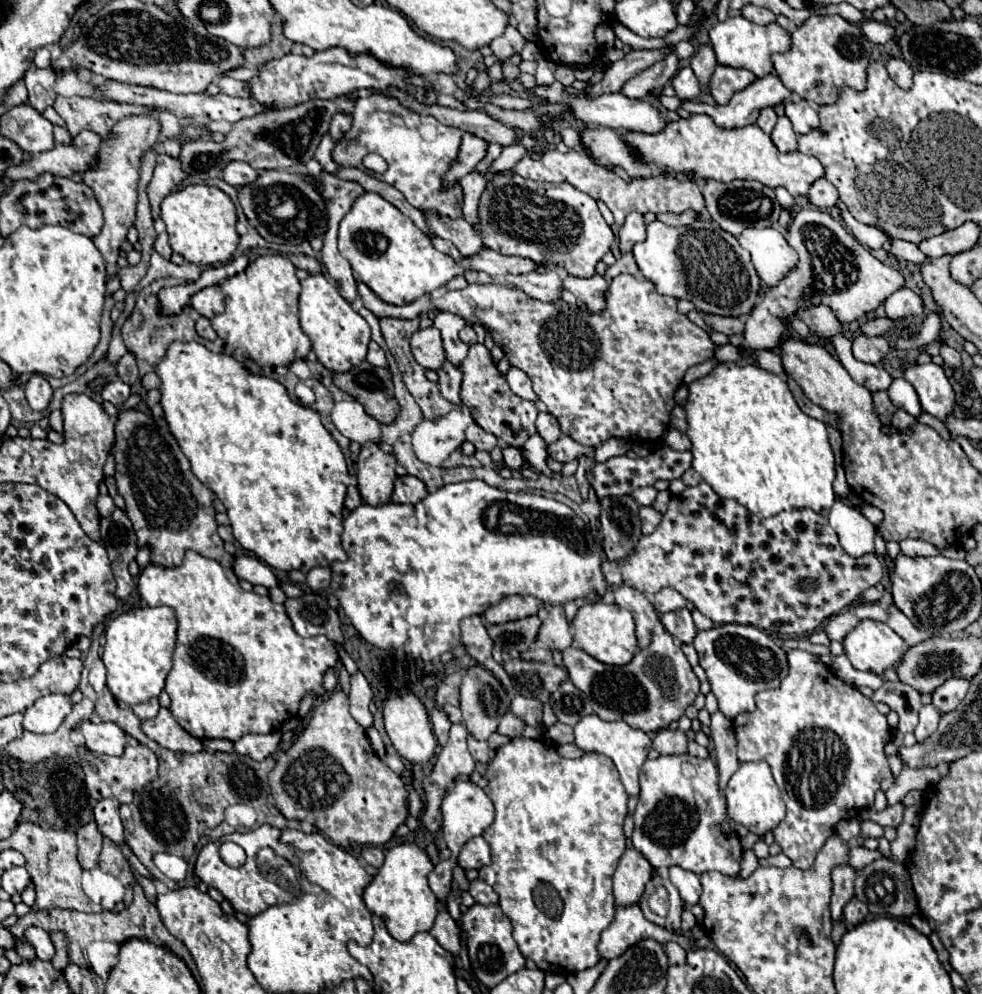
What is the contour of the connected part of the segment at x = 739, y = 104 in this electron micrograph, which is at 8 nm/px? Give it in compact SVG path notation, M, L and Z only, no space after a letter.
M769 74L765 78L755 80L741 92L737 92L731 98L731 102L725 106L719 106L719 104L711 106L711 104L685 100L683 108L693 114L711 116L719 128L741 128L747 124L755 124L763 108L777 106L789 96L791 92L783 86L783 82L775 74Z

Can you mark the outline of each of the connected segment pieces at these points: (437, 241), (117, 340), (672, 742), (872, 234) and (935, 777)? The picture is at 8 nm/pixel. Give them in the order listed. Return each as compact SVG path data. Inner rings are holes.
M431 236L431 242L433 242L433 246L435 246L439 252L443 252L443 254L449 254L449 256L453 256L453 258L459 258L459 256L461 256L459 250L457 250L449 240L443 240L443 238L439 238L439 236Z
M121 322L115 324L115 332L113 332L113 338L111 338L111 346L109 346L109 352L105 354L105 360L109 360L111 364L117 364L117 360L127 352L127 348L123 348L123 340L119 336L119 328L121 328Z
M659 730L653 738L653 748L659 750L659 754L685 754L687 736L681 730Z
M837 202L837 210L839 210L841 220L849 228L849 232L857 238L859 244L863 244L863 246L867 246L871 250L877 250L885 242L889 242L889 238L885 236L885 232L881 228L875 228L875 226L869 226L869 224L863 224L863 222L855 220L843 202Z
M939 762L935 766L925 766L925 768L909 768L903 766L901 774L895 778L891 788L887 790L887 800L889 804L901 802L903 796L911 790L921 790L925 792L927 788L935 786L951 768L951 762Z

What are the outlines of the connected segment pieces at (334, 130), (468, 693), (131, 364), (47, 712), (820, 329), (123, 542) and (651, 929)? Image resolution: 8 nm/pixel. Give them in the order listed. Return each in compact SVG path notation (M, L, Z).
M339 114L335 116L335 120L331 122L331 128L329 128L329 136L333 138L333 142L341 140L345 136L345 132L351 128L351 116L349 114Z
M483 666L467 670L461 682L461 712L469 734L487 740L509 710L509 698L501 682Z
M127 352L127 354L123 356L123 360L119 360L119 364L117 364L117 374L119 374L119 378L121 378L125 384L129 384L129 386L133 386L133 384L139 380L137 362L135 362L135 356L133 356L131 352Z
M49 694L39 698L23 712L23 730L27 732L55 732L63 718L71 712L71 704L63 694Z
M823 304L815 306L815 308L805 308L803 312L799 312L799 318L809 326L809 330L813 334L823 338L825 344L829 344L829 346L831 346L829 338L843 332L843 326L837 320L837 316L831 312L831 308L823 306Z
M115 510L111 518L103 518L101 536L109 552L113 574L117 580L117 598L127 598L135 588L133 576L129 574L127 566L131 560L135 560L137 554L135 532L131 528L131 520L127 518L127 514L123 510Z
M635 904L631 908L617 910L615 920L599 938L597 952L603 960L613 960L613 958L621 956L629 946L637 944L643 938L655 938L661 944L665 944L667 940L679 940L679 944L683 944L683 948L687 948L687 950L693 948L693 942L689 942L683 934L667 932L667 928L659 928L657 924L651 924L643 916L643 912L639 912L639 906Z

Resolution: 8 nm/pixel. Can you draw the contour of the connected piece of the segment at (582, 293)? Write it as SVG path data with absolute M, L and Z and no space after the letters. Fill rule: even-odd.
M563 274L563 286L587 306L589 312L601 312L605 308L605 292L607 292L607 282L603 276L595 274L593 278L579 280L575 276Z

